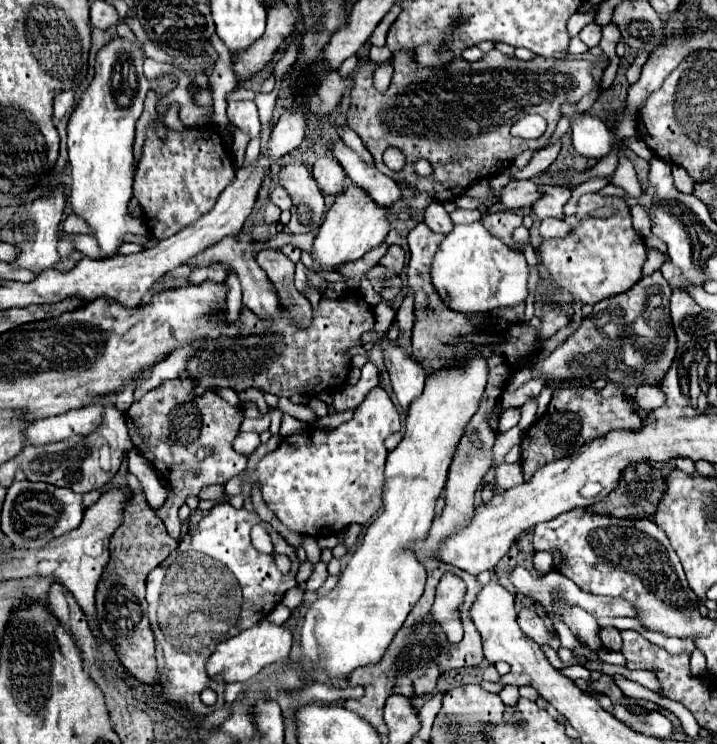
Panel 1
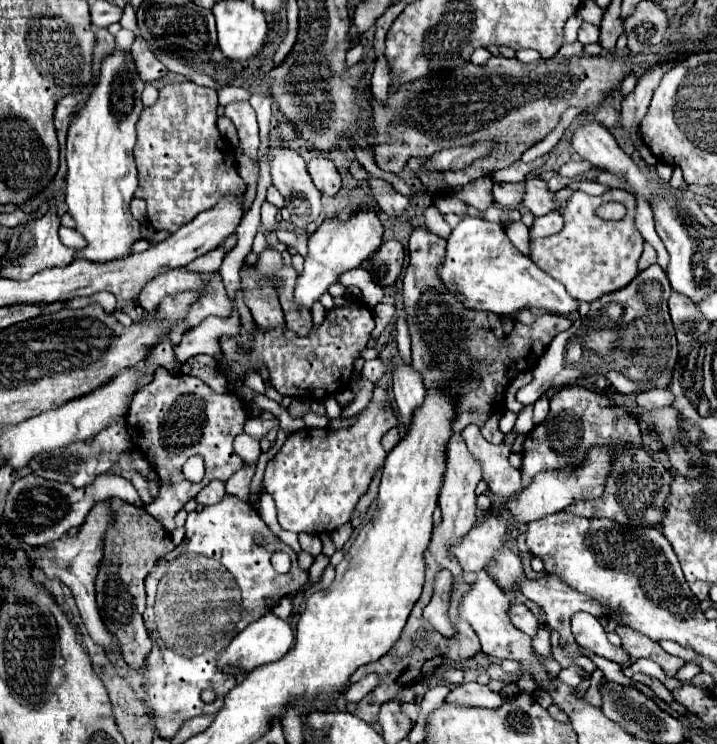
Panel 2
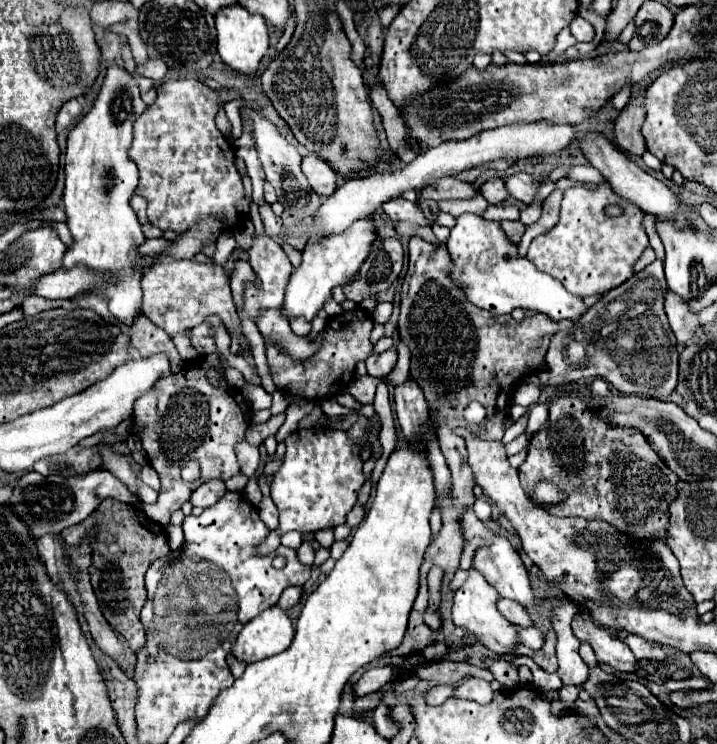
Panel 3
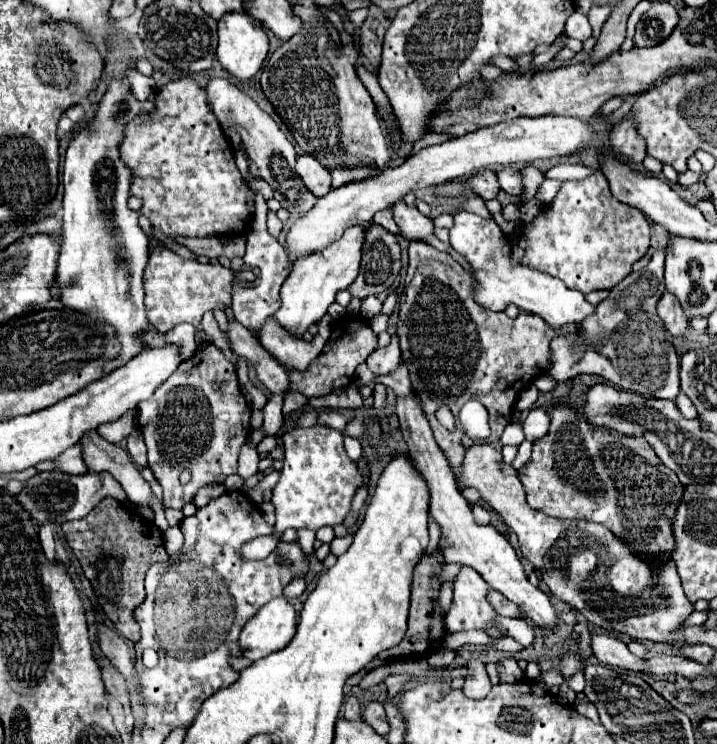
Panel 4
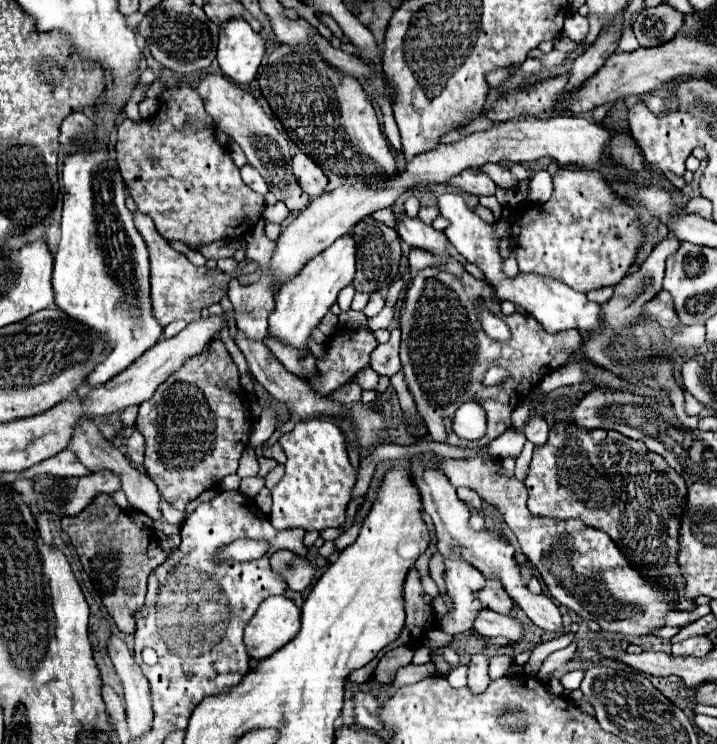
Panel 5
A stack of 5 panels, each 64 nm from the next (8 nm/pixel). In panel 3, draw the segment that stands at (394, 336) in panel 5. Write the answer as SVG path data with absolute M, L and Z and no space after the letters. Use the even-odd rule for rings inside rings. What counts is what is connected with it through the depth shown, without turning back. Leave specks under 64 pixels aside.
M390 348L390 350L382 352L382 354L372 354L366 360L368 374L370 376L376 376L376 378L384 378L396 366L396 360L398 360L396 348Z

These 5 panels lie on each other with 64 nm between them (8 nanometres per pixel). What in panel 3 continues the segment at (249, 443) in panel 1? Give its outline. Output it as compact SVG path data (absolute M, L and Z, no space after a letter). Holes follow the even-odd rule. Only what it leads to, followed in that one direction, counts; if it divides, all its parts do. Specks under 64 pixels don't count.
M246 440L240 442L236 446L236 456L238 456L238 462L240 462L240 472L244 476L254 476L258 464L260 464L260 456L258 456L258 448L256 446L250 446Z

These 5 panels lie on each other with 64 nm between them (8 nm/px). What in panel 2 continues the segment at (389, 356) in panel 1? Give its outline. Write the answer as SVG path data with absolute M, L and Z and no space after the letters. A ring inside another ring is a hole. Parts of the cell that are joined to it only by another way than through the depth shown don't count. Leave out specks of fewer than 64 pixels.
M396 364L392 368L392 390L398 406L398 418L408 428L414 412L422 406L426 394L420 374L412 366Z

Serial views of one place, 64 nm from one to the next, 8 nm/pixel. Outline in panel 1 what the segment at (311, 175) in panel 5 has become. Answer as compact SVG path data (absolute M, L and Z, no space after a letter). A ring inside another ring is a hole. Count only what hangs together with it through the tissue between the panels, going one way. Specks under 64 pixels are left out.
M328 156L318 158L312 166L312 174L314 174L314 180L318 182L320 190L330 196L340 194L346 186L346 174L344 174L340 162L334 158L328 158Z

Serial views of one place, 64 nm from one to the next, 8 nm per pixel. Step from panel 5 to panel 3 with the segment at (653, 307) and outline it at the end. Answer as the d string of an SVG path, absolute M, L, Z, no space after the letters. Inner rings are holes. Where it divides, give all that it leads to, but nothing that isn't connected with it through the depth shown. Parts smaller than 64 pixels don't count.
M674 292L666 294L664 312L670 320L670 328L678 340L678 344L684 346L698 328L698 316L688 312L688 306L684 306L684 300L680 300L680 296L676 296Z

